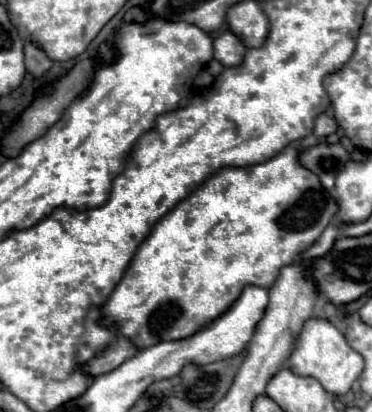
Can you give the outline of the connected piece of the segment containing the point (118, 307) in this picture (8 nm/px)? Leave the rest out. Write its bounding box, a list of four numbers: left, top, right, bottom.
[99,148,337,350]

